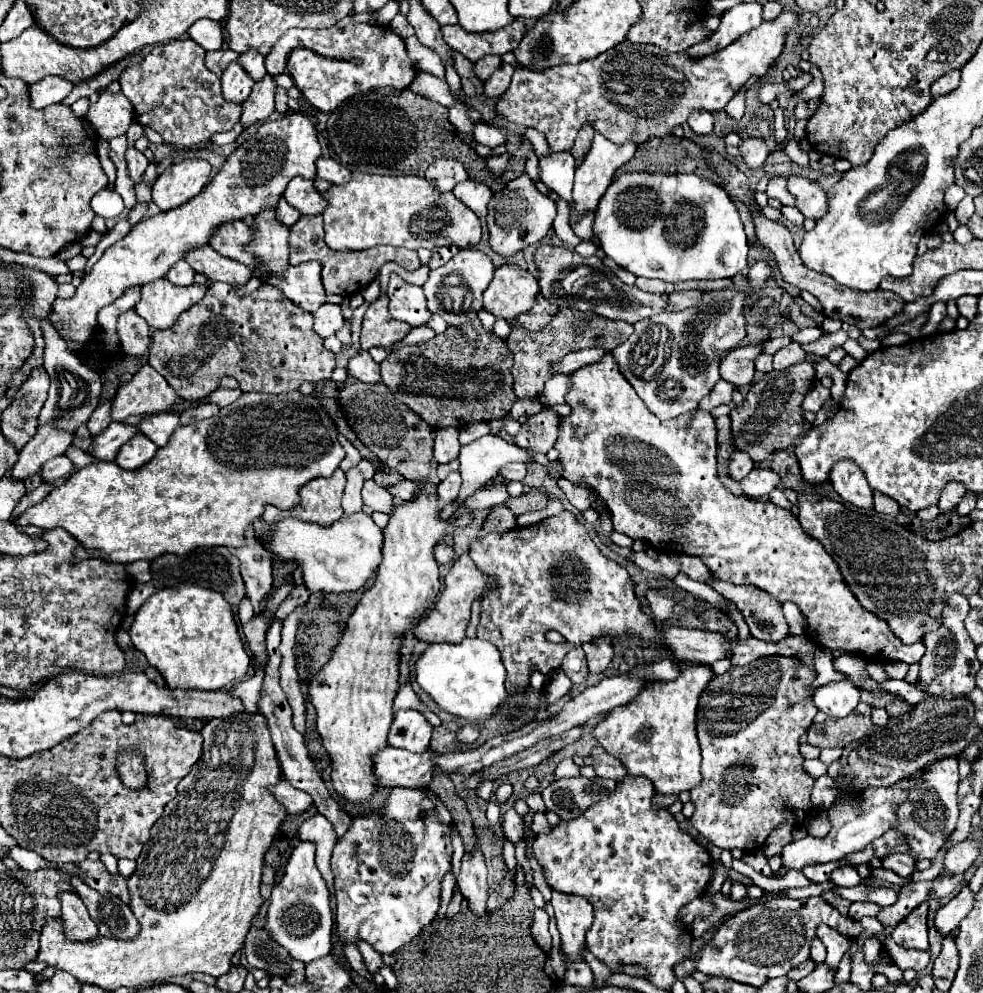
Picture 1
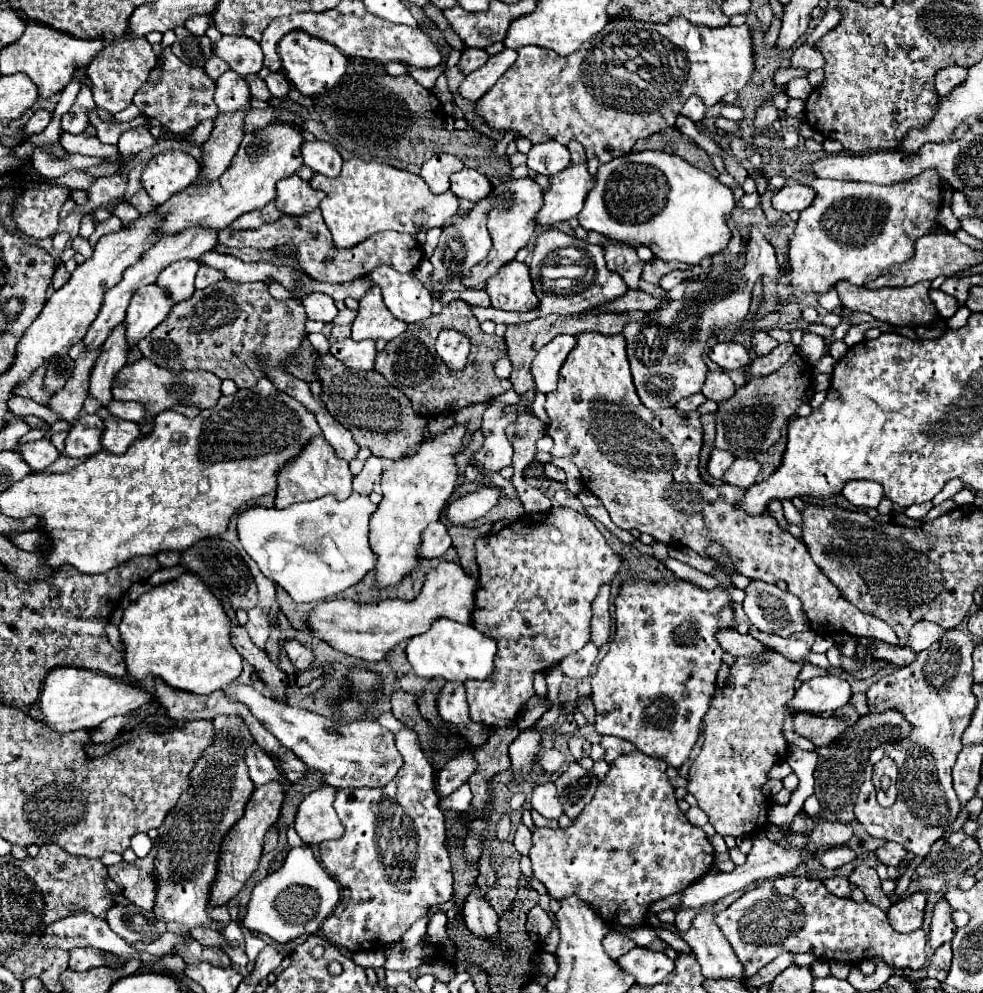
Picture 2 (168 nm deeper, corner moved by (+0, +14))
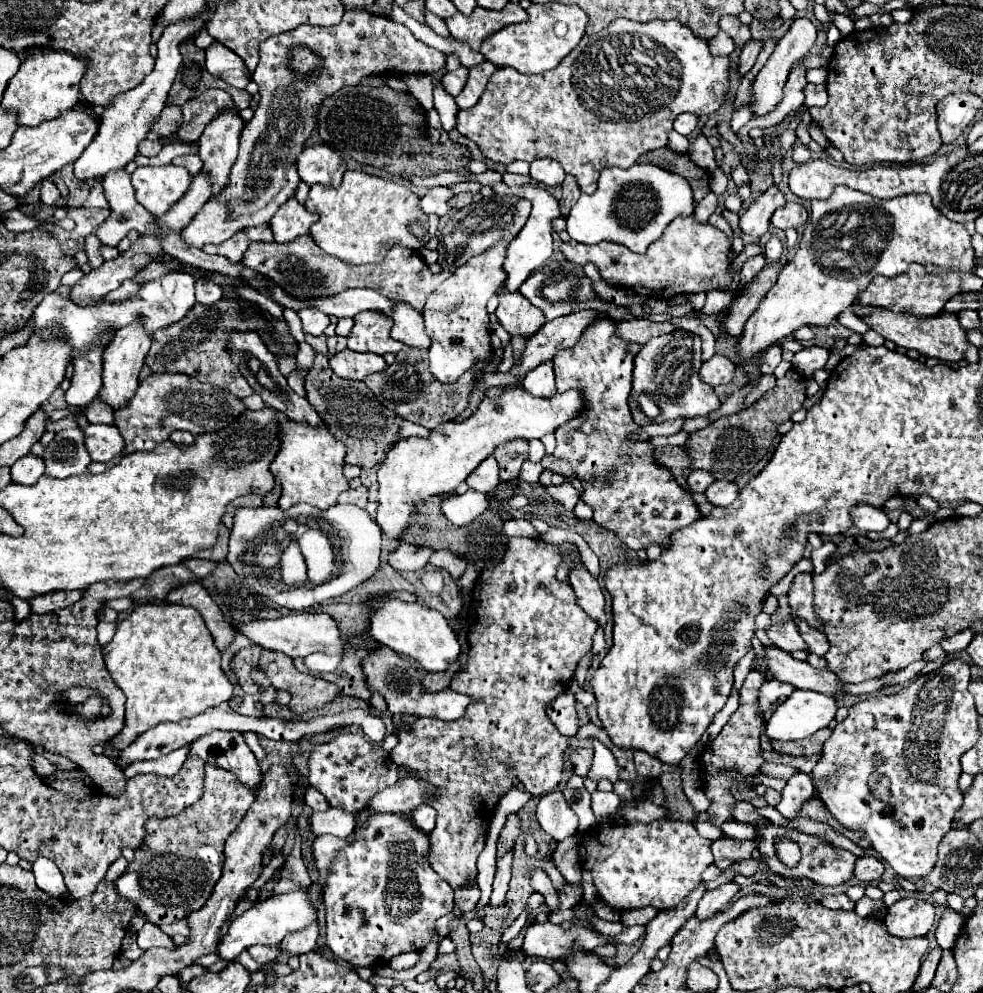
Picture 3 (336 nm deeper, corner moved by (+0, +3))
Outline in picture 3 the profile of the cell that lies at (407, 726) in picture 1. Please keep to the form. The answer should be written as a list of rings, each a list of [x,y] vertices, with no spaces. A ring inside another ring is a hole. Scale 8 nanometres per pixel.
[[[375,814],[369,818],[369,826],[365,830],[357,830],[357,840],[347,846],[345,850],[341,850],[333,862],[331,872],[327,874],[327,888],[323,890],[323,904],[325,904],[325,920],[327,920],[327,946],[331,948],[331,952],[335,956],[339,956],[341,960],[345,960],[347,964],[353,966],[369,966],[369,968],[377,968],[385,962],[389,962],[391,958],[405,954],[405,952],[419,952],[423,950],[429,942],[431,942],[431,934],[435,930],[435,920],[449,914],[453,910],[453,888],[441,880],[433,870],[431,864],[427,862],[427,852],[429,852],[429,840],[427,834],[417,830],[409,818],[401,816],[401,814]]]

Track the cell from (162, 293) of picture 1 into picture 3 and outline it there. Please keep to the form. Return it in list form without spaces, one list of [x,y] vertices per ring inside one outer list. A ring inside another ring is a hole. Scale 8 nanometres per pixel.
[[[129,324],[115,334],[115,340],[103,352],[103,388],[99,392],[101,402],[111,406],[113,410],[121,410],[129,404],[129,400],[137,392],[139,372],[143,368],[143,360],[149,346],[151,346],[151,336],[147,336],[139,324]]]

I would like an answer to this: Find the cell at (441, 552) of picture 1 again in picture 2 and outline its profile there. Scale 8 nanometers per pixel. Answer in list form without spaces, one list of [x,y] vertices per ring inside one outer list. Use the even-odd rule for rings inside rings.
[[[441,521],[431,523],[425,531],[423,531],[423,545],[419,547],[419,555],[421,557],[441,557],[449,547],[451,547],[451,537],[447,535],[447,529]]]

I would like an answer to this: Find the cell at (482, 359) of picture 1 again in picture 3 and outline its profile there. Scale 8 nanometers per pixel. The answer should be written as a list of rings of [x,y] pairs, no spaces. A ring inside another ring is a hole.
[[[403,346],[395,358],[395,364],[387,366],[383,372],[367,376],[363,382],[367,384],[367,388],[371,388],[371,392],[377,396],[377,400],[383,406],[397,412],[403,420],[409,420],[409,422],[415,422],[415,424],[421,424],[421,426],[433,430],[443,422],[455,420],[467,408],[467,400],[473,390],[473,380],[475,380],[475,376],[471,372],[467,372],[451,386],[441,384],[429,372],[427,350]]]

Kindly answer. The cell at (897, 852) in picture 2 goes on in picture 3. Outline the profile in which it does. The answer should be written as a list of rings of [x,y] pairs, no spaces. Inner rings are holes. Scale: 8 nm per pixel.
[[[861,856],[857,858],[857,864],[855,864],[855,872],[853,876],[861,882],[875,882],[879,880],[883,874],[883,864],[875,858],[875,856]]]

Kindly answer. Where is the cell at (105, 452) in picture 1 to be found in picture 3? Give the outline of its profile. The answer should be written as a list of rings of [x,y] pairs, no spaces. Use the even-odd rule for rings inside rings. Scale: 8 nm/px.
[[[67,428],[55,434],[43,452],[45,476],[69,478],[73,474],[87,472],[91,458],[83,448],[83,432],[79,428]]]

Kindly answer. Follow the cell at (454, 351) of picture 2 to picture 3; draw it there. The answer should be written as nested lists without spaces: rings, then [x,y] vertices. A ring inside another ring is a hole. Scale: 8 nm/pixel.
[[[501,242],[495,248],[487,250],[483,256],[473,256],[471,260],[467,260],[467,264],[463,264],[463,268],[457,268],[453,276],[449,276],[443,284],[439,284],[439,288],[435,288],[435,292],[431,292],[427,298],[427,304],[423,308],[423,318],[425,318],[425,330],[433,340],[429,348],[429,368],[431,374],[443,384],[453,384],[455,380],[459,380],[459,376],[463,376],[469,370],[473,370],[475,374],[483,374],[493,366],[495,356],[491,348],[491,324],[485,308],[487,300],[493,294],[497,294],[497,290],[505,282],[505,272],[501,268],[505,254],[507,254],[507,242]]]

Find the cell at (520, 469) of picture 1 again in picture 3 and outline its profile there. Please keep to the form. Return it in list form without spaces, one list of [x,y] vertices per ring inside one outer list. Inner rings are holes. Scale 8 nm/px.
[[[493,456],[485,458],[473,472],[471,476],[467,476],[467,486],[475,492],[483,492],[489,494],[495,490],[495,486],[499,484],[499,468]]]

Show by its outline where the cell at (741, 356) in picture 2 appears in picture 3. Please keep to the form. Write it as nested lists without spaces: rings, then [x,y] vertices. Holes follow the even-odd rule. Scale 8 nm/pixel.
[[[717,354],[711,360],[703,362],[699,368],[699,378],[713,388],[721,384],[729,384],[733,376],[735,376],[735,364],[729,358]]]

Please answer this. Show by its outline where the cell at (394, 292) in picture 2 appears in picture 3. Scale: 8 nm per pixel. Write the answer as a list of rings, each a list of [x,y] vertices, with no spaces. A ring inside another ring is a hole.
[[[393,302],[393,328],[391,336],[413,348],[429,348],[431,338],[425,332],[423,316],[409,304]]]

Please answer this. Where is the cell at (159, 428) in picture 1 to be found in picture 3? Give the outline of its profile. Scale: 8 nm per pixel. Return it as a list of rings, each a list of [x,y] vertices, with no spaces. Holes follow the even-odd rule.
[[[93,400],[91,404],[87,404],[83,414],[85,414],[89,424],[113,424],[111,408],[99,400]]]

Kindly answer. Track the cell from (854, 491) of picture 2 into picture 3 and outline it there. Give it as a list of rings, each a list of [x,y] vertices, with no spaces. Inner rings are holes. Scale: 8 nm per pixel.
[[[859,504],[853,508],[853,522],[861,532],[883,532],[889,526],[889,518],[883,510]]]

